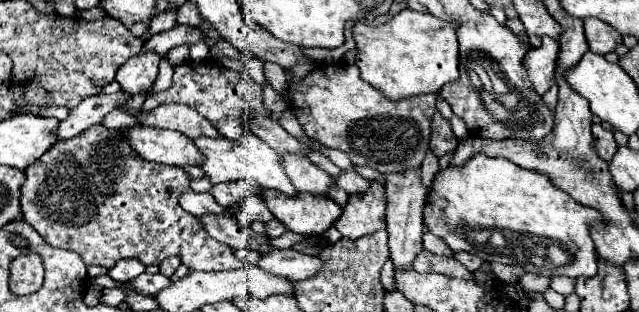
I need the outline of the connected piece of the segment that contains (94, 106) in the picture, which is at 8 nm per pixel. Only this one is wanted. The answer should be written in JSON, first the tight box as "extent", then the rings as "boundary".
{"extent":[56,91,130,139],"boundary":[[[118,91],[112,95],[92,95],[86,97],[78,107],[74,107],[68,115],[66,121],[60,121],[60,129],[56,129],[56,133],[60,133],[60,139],[72,139],[74,135],[82,133],[84,129],[102,123],[102,119],[112,111],[118,109],[124,101],[130,99],[128,91]]]}

